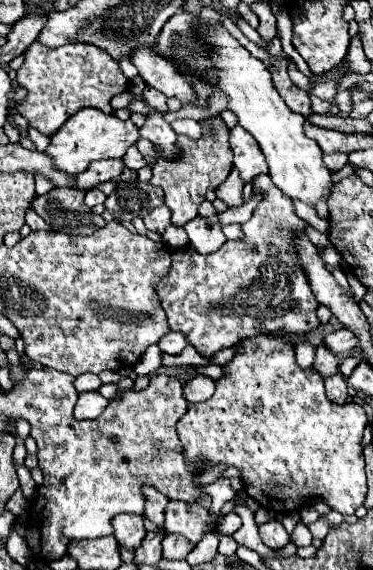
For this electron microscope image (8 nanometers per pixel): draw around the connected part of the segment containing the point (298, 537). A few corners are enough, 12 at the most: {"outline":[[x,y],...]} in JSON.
{"outline":[[297,526],[291,540],[297,546],[309,546],[309,528]]}

